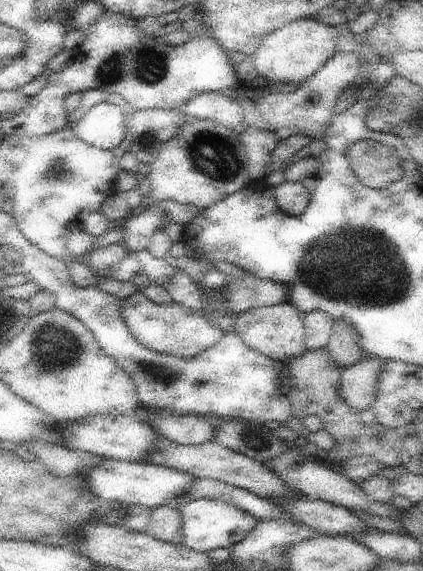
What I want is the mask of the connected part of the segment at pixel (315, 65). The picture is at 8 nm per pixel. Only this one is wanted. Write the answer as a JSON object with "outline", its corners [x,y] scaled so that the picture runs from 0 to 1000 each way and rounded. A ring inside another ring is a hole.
{"outline":[[[738,32],[704,33],[626,67],[600,91],[596,112],[619,137],[648,140],[650,145],[712,147],[757,124],[811,81],[794,47]]]}

